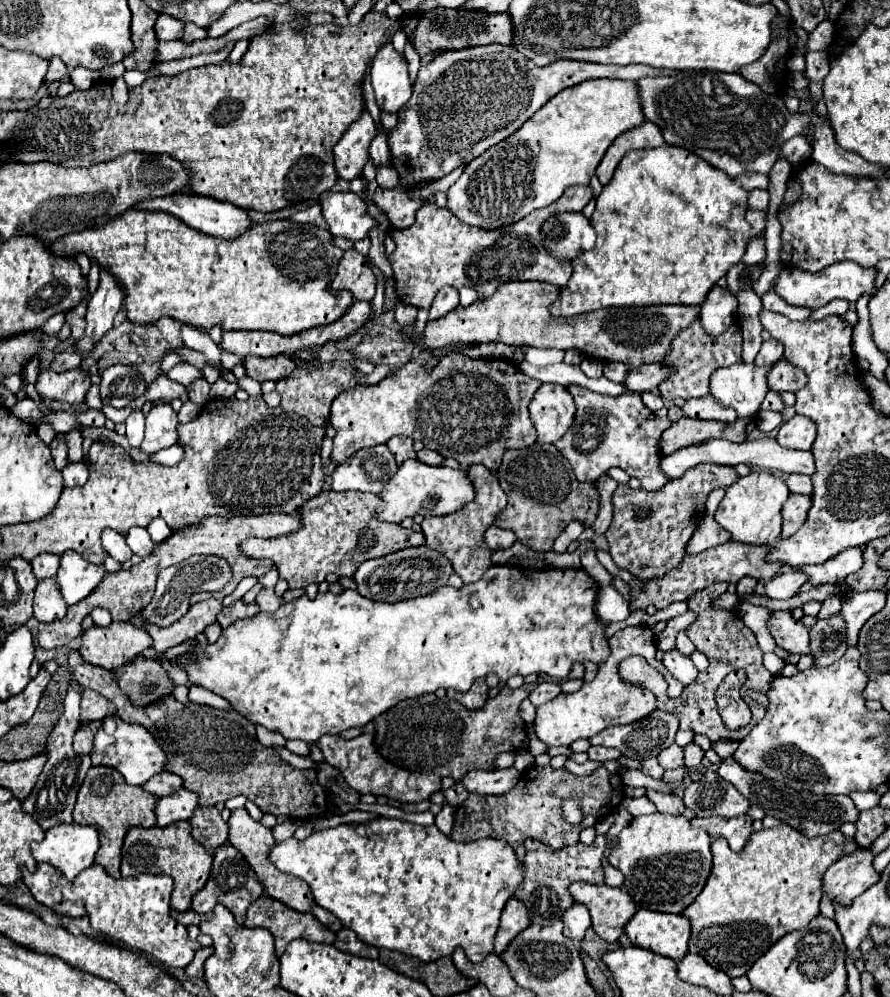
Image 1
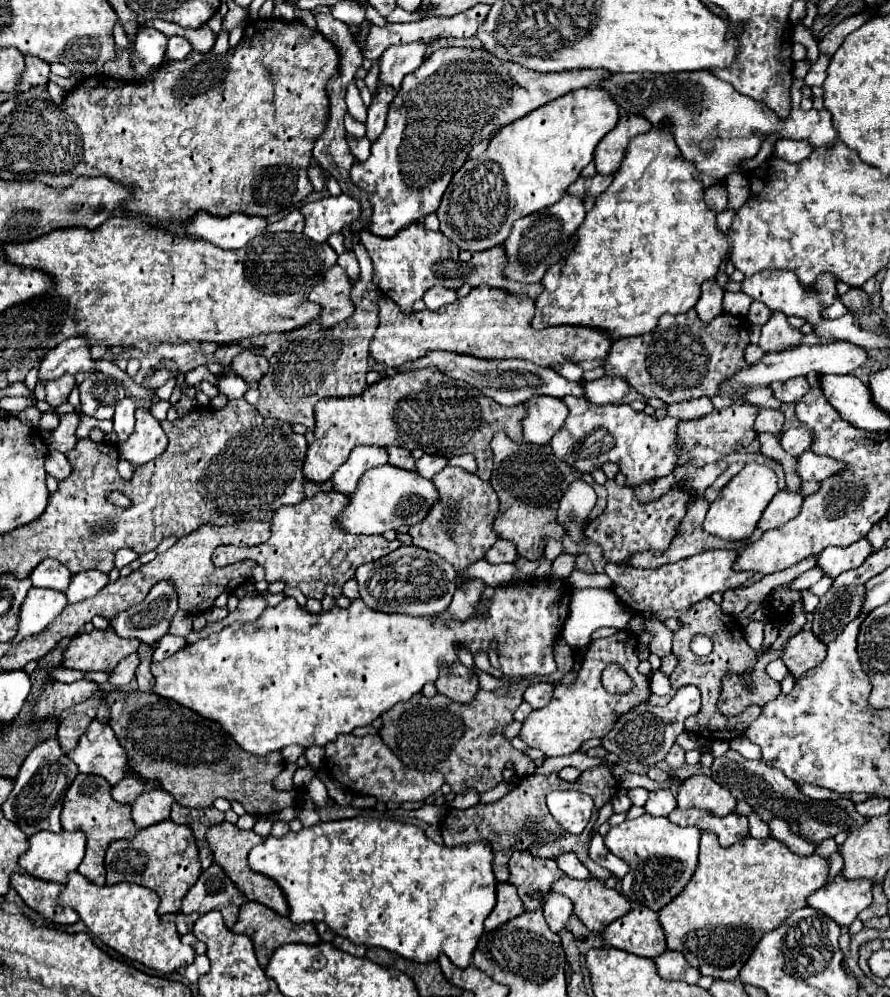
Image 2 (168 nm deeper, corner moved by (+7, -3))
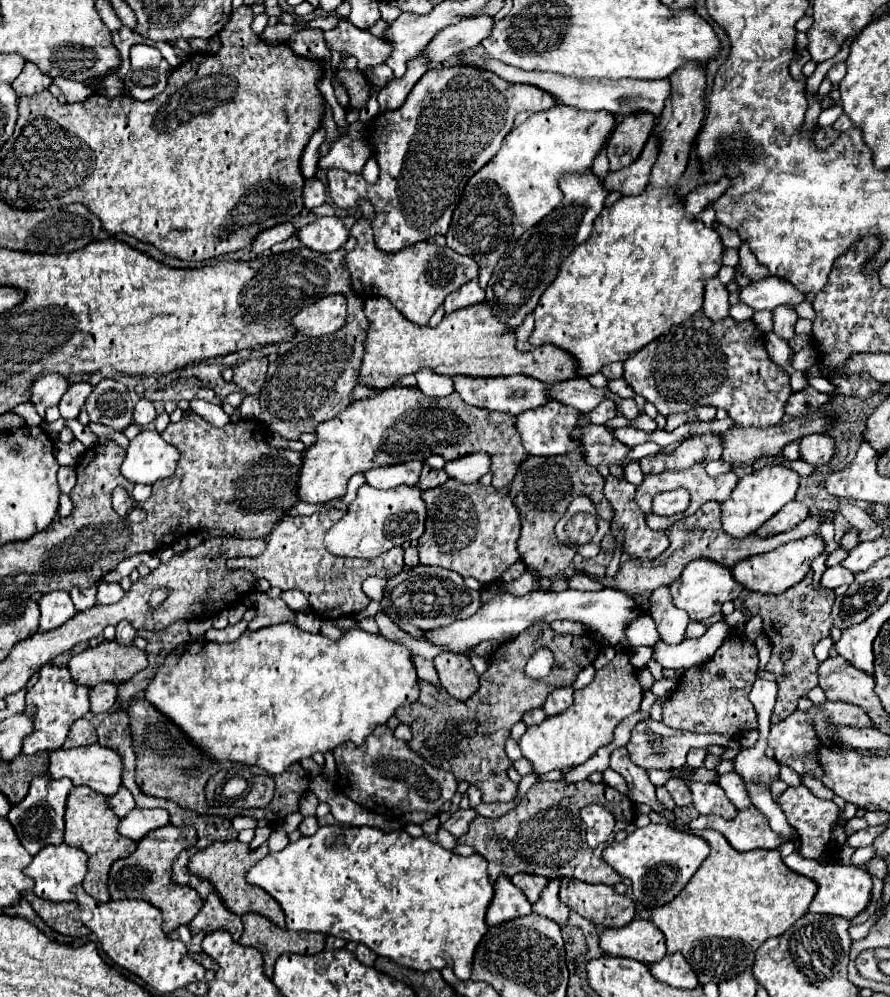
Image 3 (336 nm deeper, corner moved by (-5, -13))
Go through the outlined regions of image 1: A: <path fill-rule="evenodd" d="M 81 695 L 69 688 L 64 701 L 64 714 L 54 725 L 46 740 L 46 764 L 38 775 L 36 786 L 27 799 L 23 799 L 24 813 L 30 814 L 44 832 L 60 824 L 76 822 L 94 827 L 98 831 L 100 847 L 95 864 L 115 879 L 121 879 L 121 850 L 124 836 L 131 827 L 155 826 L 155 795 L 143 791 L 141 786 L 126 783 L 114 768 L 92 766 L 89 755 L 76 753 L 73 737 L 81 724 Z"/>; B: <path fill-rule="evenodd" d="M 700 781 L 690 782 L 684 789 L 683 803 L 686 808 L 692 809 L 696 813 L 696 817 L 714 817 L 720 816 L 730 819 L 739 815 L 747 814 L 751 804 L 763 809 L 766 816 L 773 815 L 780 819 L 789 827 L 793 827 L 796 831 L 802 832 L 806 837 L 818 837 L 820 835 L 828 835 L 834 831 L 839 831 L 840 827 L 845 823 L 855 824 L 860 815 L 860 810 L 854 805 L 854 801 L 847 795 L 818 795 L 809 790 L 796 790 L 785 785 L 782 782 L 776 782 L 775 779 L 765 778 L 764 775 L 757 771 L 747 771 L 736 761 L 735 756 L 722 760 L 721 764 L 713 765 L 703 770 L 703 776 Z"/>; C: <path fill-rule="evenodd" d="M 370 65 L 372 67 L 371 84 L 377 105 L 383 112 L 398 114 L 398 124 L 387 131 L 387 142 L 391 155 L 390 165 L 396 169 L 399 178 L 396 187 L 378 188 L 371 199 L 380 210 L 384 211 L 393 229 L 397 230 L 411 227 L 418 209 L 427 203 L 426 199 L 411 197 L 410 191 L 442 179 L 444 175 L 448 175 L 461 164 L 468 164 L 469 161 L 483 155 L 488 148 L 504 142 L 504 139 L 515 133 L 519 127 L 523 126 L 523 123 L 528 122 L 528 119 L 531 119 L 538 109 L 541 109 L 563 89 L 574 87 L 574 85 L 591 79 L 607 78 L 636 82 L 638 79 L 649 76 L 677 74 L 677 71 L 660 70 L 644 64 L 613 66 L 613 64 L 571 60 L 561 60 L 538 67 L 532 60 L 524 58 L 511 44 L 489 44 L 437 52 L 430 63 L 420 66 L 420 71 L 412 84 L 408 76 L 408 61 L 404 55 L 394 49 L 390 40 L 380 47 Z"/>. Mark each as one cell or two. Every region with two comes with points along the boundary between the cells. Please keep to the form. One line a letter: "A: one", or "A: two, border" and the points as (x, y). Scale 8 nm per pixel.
A: two, border (91, 765), (86, 771), (85, 777), (77, 791), (72, 809), (73, 821)
B: two, border (717, 767), (716, 771), (719, 776), (729, 781), (751, 803)
C: two, border (413, 84), (411, 94), (399, 108), (398, 113)

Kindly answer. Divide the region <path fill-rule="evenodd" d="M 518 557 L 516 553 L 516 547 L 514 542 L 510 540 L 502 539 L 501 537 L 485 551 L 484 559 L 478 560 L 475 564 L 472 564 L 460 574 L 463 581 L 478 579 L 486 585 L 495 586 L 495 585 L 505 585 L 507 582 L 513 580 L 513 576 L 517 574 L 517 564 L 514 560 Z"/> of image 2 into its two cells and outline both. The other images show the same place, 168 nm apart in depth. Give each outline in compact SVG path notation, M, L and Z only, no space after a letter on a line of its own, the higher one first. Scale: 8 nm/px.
M501 537L485 551L484 560L491 564L511 563L516 560L518 553L514 542L502 539Z
M481 559L464 570L460 577L463 581L478 579L486 585L495 586L511 582L515 574L517 574L517 564L515 562L494 565Z

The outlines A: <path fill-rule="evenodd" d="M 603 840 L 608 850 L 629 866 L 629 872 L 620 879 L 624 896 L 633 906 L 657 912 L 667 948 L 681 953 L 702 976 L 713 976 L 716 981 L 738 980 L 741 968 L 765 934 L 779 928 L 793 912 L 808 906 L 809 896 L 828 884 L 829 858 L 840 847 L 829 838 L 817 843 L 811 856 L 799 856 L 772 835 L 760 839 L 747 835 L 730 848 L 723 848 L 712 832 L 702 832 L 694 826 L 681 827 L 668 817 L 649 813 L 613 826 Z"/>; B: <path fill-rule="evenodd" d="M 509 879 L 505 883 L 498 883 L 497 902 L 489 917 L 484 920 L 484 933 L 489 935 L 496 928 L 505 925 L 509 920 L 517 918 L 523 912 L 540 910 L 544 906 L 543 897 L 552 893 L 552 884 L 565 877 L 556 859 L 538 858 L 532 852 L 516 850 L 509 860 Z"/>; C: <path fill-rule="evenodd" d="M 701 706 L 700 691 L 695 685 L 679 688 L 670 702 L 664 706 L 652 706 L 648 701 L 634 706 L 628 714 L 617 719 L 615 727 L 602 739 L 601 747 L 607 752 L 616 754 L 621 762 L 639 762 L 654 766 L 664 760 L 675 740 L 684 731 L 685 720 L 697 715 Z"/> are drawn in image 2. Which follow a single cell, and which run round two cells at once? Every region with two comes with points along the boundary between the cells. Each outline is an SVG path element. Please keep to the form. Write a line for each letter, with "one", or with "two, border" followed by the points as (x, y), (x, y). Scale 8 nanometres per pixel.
A: two, border (702, 832), (699, 838), (696, 867), (690, 880), (658, 913)
B: two, border (508, 880), (516, 889), (522, 906), (526, 911)
C: one

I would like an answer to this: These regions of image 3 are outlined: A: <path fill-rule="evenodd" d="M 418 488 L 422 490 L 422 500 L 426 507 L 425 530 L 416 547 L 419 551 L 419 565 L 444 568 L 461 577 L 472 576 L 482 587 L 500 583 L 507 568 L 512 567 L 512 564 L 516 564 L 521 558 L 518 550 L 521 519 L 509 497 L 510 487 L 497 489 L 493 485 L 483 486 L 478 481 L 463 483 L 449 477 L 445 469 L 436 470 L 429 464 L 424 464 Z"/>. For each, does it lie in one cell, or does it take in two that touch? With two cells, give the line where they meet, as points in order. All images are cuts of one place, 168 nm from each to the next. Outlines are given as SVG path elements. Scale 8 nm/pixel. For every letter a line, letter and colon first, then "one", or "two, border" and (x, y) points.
A: two, border (450, 477), (443, 483), (422, 491)

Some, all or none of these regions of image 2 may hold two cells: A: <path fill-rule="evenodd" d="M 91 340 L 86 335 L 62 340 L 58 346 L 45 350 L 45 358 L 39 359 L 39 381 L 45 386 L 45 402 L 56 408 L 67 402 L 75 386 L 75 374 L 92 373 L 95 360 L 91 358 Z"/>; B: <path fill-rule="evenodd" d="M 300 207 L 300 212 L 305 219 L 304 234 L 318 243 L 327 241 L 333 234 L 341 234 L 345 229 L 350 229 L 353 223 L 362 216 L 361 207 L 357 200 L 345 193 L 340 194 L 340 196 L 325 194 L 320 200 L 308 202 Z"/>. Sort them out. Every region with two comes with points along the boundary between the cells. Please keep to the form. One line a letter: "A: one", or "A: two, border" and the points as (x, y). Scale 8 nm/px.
A: two, border (73, 377), (65, 373), (44, 383)
B: one

